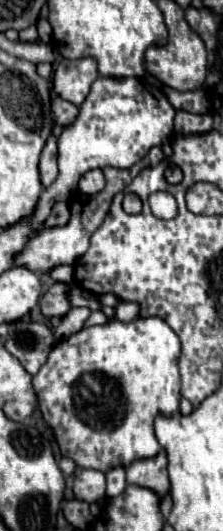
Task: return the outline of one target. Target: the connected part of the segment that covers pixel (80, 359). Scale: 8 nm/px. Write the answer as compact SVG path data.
M137 317L131 323L119 323L115 319L109 319L105 325L81 329L79 333L75 333L75 335L59 341L51 349L47 363L33 377L33 387L35 387L37 399L39 399L39 409L43 413L43 419L53 427L55 439L57 439L59 449L61 449L61 455L73 459L77 463L77 467L81 467L81 469L97 469L97 471L103 471L103 473L111 471L115 467L129 467L133 461L139 461L139 459L151 459L151 457L155 457L161 451L161 445L157 443L155 431L153 431L155 417L157 415L167 415L167 417L169 415L179 415L179 399L181 399L181 393L179 393L181 383L179 383L179 367L177 367L179 349L181 349L181 345L179 345L179 337L175 335L175 331L163 319L157 319L157 317L147 317L147 319Z

